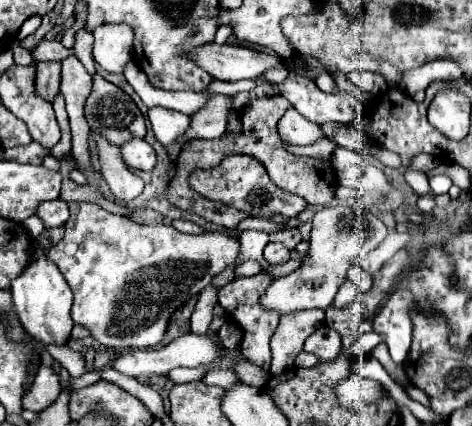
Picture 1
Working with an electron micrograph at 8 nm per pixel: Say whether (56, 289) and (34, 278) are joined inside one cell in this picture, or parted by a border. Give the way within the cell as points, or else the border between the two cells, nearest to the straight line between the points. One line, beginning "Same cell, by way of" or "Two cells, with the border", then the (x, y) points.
Same cell, by way of (44, 289)

